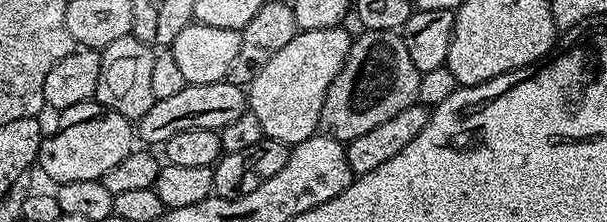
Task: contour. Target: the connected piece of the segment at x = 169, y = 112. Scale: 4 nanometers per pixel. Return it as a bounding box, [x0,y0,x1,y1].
[136,82,248,145]

